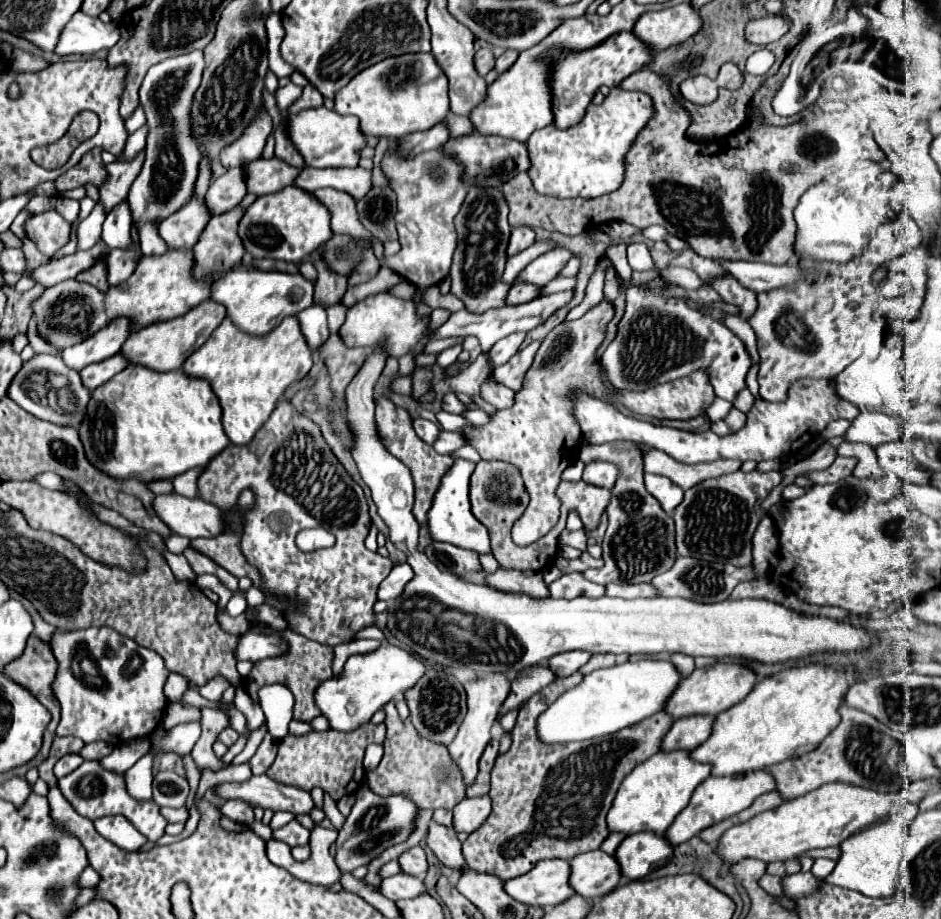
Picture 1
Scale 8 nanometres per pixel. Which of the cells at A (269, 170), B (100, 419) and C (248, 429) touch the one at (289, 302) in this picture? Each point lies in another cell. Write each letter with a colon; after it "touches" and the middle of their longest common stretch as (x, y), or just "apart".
A: apart
B: apart
C: touches (253, 334)

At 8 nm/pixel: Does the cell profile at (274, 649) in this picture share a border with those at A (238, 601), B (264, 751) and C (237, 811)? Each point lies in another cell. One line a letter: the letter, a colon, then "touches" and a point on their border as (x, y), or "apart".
A: apart
B: apart
C: apart

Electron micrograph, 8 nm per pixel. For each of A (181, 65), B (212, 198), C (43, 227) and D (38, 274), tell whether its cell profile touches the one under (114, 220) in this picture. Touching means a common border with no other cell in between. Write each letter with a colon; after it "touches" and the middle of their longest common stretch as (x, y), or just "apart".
A: touches (130, 209)
B: apart
C: apart
D: touches (105, 244)

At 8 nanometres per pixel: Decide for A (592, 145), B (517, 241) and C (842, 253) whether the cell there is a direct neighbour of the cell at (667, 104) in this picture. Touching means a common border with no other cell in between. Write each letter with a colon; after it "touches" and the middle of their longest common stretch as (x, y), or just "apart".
A: touches (626, 151)
B: touches (522, 225)
C: touches (795, 222)

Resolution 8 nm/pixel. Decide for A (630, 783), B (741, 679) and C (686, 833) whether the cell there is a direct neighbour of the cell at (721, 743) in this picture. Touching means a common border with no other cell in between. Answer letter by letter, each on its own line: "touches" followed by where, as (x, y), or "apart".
A: touches (700, 762)
B: touches (739, 702)
C: touches (736, 775)

